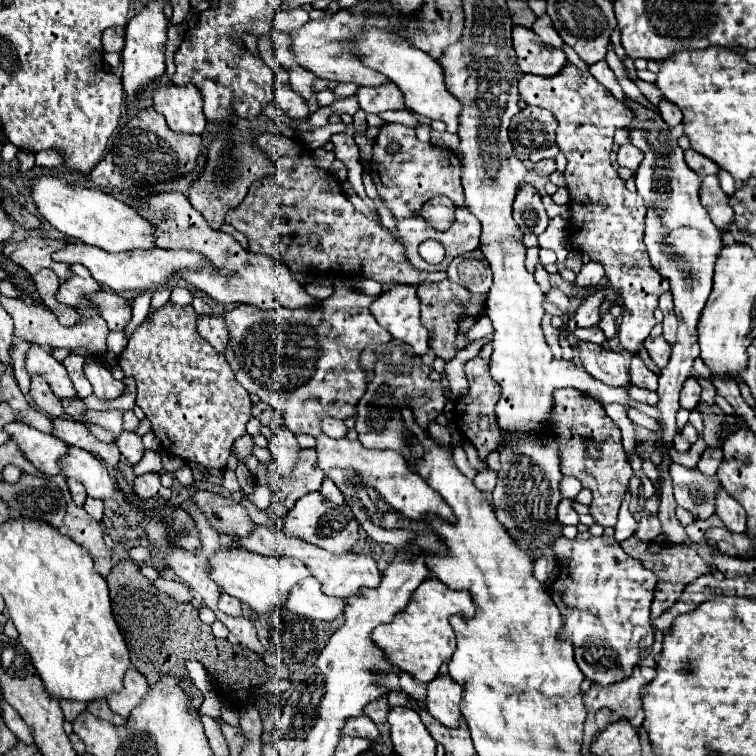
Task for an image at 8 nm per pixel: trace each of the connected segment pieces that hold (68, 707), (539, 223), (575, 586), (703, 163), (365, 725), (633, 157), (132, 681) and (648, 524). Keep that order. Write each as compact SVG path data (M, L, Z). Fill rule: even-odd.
M63 700L61 702L61 708L63 708L63 714L65 714L65 720L69 720L69 722L73 722L85 708L87 708L87 704L83 704L83 702L71 702L71 700Z
M525 184L517 196L515 196L515 204L513 204L513 216L515 222L519 224L519 228L523 228L523 234L543 234L547 228L547 214L541 202L539 192L531 186Z
M577 534L575 540L557 538L553 544L559 560L559 578L553 584L551 598L561 610L565 628L575 648L575 662L595 684L607 686L631 676L643 656L651 652L651 600L657 576L631 558L615 538Z
M693 148L685 150L685 162L691 170L695 170L701 178L707 176L707 174L717 174L719 166L713 162L713 160L707 160L705 156L701 156L699 152L695 152Z
M357 716L347 720L347 724L343 726L343 732L347 736L363 736L371 742L379 740L379 730L375 728L375 724L371 724L371 720L367 720L367 716Z
M623 144L623 146L619 148L619 152L617 152L617 162L619 162L619 166L629 168L631 172L635 172L635 170L639 168L641 160L643 160L643 152L639 152L637 148L633 148L631 144Z
M129 668L123 680L123 690L119 694L109 696L107 702L115 714L129 718L131 710L141 704L143 696L147 696L147 688L149 688L147 680L135 668Z
M643 516L637 524L637 530L635 530L635 536L643 542L651 542L655 536L661 534L661 524L659 524L659 518L657 516Z

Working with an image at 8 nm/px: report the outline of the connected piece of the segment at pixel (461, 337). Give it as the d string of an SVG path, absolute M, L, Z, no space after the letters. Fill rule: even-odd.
M449 280L423 282L417 286L417 296L421 302L421 324L431 334L429 348L443 362L453 360L459 350L463 350L467 344L471 344L471 340L467 338L467 332L485 314L485 296L471 294L471 292L467 292L467 288L453 284Z

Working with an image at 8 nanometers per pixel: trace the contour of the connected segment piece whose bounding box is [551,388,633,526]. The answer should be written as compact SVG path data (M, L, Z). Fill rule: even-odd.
M561 388L553 396L555 396L555 410L551 416L551 424L559 436L561 472L565 476L577 478L585 488L593 492L591 516L601 526L615 526L619 506L623 502L625 492L629 490L629 480L633 474L631 464L623 452L621 430L605 414L603 406L589 394L577 392L573 388Z

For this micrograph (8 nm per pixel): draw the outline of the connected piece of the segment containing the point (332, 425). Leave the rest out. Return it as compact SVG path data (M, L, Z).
M325 418L321 422L321 430L329 436L329 438L343 438L347 428L343 424L343 420L337 420L337 418Z

